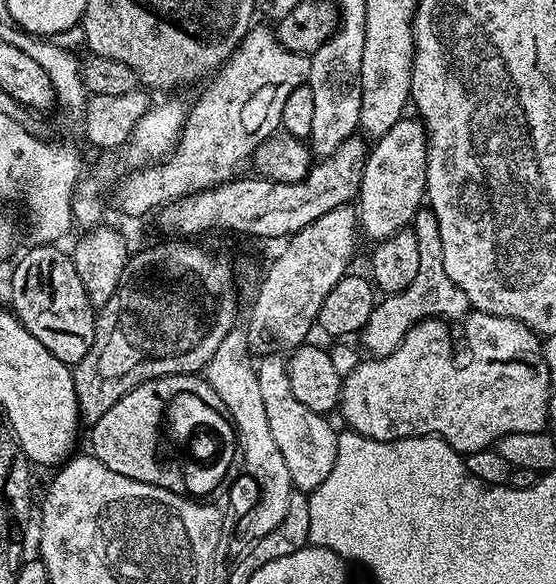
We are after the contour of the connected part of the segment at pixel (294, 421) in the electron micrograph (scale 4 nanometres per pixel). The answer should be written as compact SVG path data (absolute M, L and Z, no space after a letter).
M265 353L255 363L259 393L263 393L263 405L267 409L267 425L271 429L271 437L275 437L275 445L279 445L279 453L283 453L283 462L287 464L287 473L291 473L294 488L312 493L335 466L338 432L333 431L326 416L307 409L307 405L302 405L296 399L295 393L291 393L291 381L287 378L286 360L269 354L277 353Z

